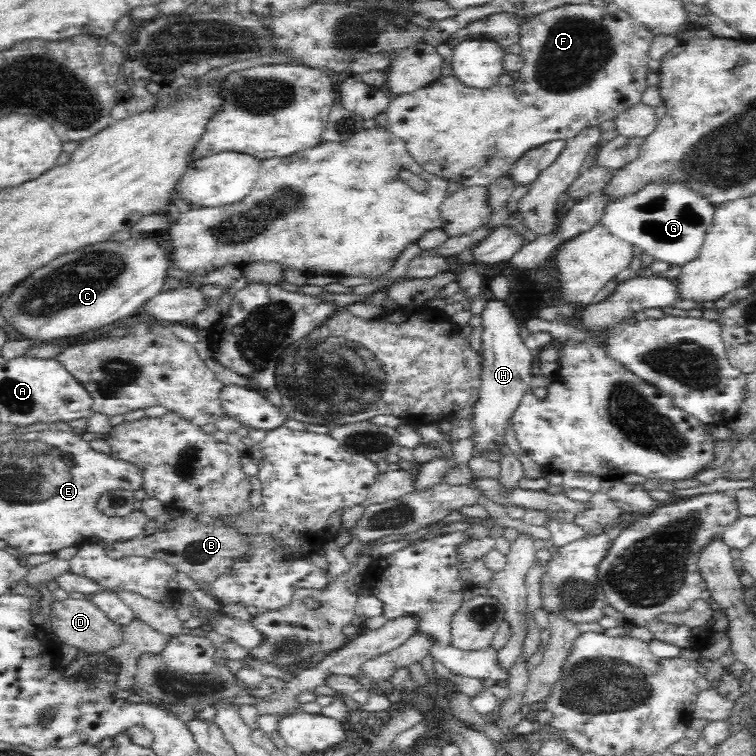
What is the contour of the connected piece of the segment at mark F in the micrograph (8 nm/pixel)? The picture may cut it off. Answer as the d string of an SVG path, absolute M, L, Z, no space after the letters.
M612 2L606 6L570 4L546 10L532 15L520 30L518 44L524 55L524 66L512 86L514 92L492 94L492 87L477 89L464 85L456 75L441 76L428 86L390 95L384 126L405 142L408 152L424 170L454 180L462 187L492 184L528 150L556 139L573 139L586 126L614 121L640 103L649 86L646 76L651 72L648 64L654 38L656 34L647 26Z

